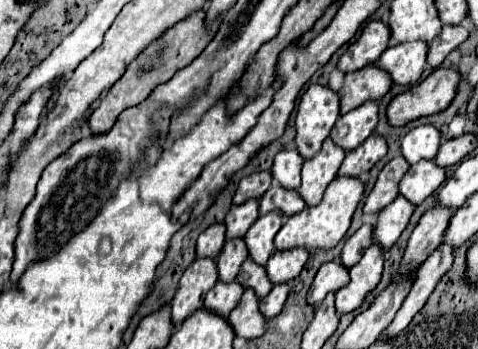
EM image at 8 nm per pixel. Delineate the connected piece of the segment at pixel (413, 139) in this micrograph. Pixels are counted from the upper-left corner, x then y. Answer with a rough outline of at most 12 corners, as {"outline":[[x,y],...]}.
{"outline":[[433,123],[411,129],[401,141],[403,157],[413,165],[433,159],[441,129]]}

